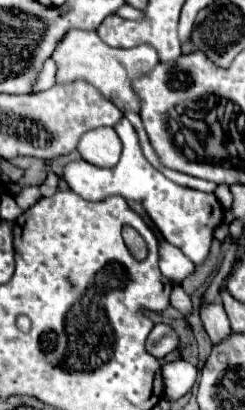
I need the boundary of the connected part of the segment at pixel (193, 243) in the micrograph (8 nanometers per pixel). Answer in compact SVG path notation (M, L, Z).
M122 118L114 126L114 130L122 140L120 162L114 168L98 168L98 166L88 164L86 160L70 162L64 166L64 174L62 174L68 188L72 192L80 194L84 200L104 200L112 194L120 194L126 200L140 202L146 208L146 212L150 214L156 228L162 232L162 236L170 244L178 246L194 264L202 264L210 252L212 232L222 222L224 208L220 206L220 202L216 200L214 194L204 194L204 192L198 192L192 188L182 188L182 186L170 182L152 164L148 164L148 160L144 158L144 154L140 150L136 130L126 118Z

